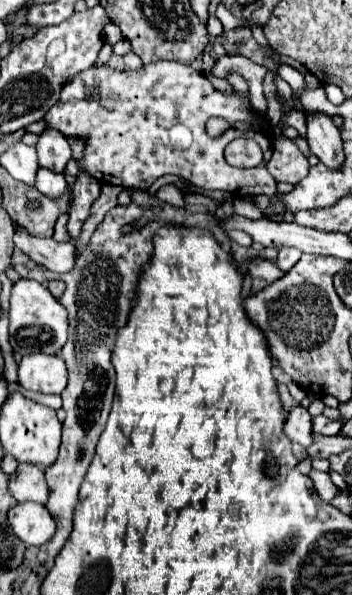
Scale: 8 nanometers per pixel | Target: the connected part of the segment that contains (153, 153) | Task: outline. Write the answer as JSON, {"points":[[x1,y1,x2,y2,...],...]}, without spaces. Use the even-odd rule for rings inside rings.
{"points":[[157,61,157,63,143,65,137,71,117,71,107,65,91,67,89,71,77,75,71,83,67,83,63,87,61,99,47,111,45,121,47,121,47,127,57,129,65,135,75,135,81,141,85,141,83,159,81,161,71,159,65,168,65,175,75,177,83,167,99,183,111,183,111,185,135,187,135,189,147,189,155,179,159,179,163,175,179,175,201,189,223,189,233,195,235,193,267,195,271,201,271,209,264,212,265,216,271,221,283,221,285,209,283,209,283,201,279,201,277,181,267,171,267,161,271,159,271,153,273,153,269,121,267,119,253,121,253,115,249,111,249,99,241,97,235,89,231,93,217,91,209,83,209,79,201,71,193,69,191,65,183,65,183,63,175,63,175,61],[209,117,225,117,229,123,245,123,247,129,241,131,241,129,231,127,221,137,209,137,205,133,205,123],[233,135,255,139,263,149,263,157,265,157,263,163,253,169,231,167,223,159,223,149,229,141,233,141]]}

